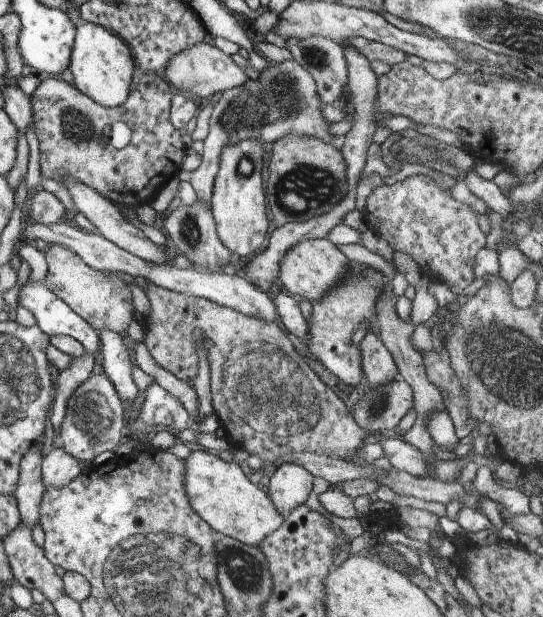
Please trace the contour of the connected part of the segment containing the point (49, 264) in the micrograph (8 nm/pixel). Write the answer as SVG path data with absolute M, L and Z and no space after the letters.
M43 245L46 262L46 275L42 283L55 296L79 315L91 328L110 330L124 336L127 325L134 319L132 298L126 284L117 279L114 273L104 273L90 269L73 251L59 245Z

